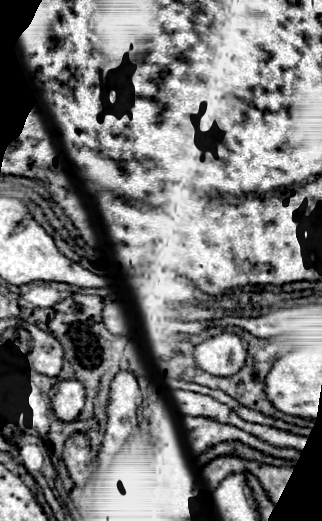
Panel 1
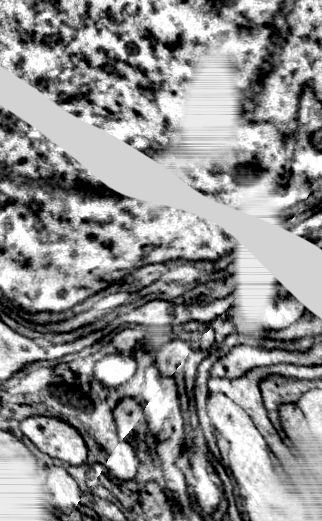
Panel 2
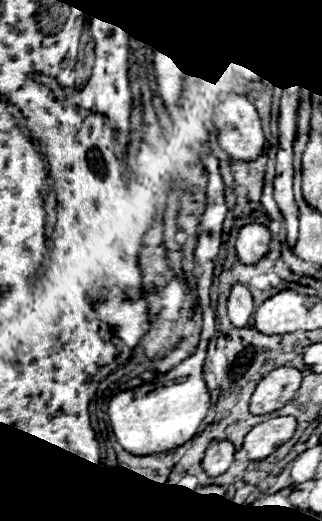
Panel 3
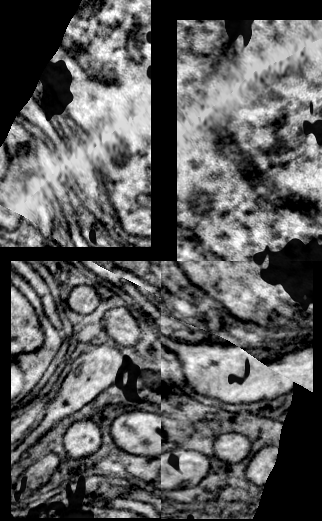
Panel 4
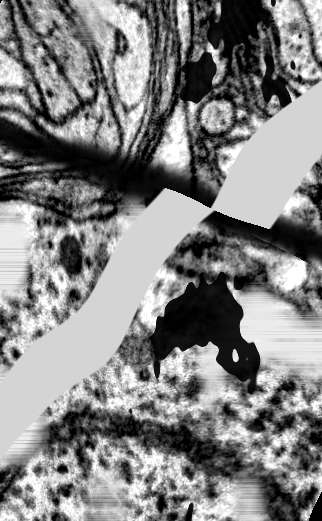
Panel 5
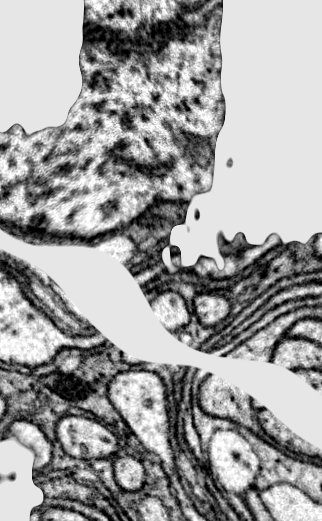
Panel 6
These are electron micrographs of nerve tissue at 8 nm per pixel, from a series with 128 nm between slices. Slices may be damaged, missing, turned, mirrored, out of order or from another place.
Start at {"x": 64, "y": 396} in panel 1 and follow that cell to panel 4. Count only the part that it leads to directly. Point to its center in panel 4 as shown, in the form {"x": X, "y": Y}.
{"x": 82, "y": 438}

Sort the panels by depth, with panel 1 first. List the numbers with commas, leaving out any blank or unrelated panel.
1, 2, 3, 4, 5, 6

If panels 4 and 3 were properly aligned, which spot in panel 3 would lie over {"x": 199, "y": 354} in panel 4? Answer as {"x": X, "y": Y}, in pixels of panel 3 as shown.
{"x": 187, "y": 373}

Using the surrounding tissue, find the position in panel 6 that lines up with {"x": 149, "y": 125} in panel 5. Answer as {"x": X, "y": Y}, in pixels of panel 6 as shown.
{"x": 188, "y": 435}

